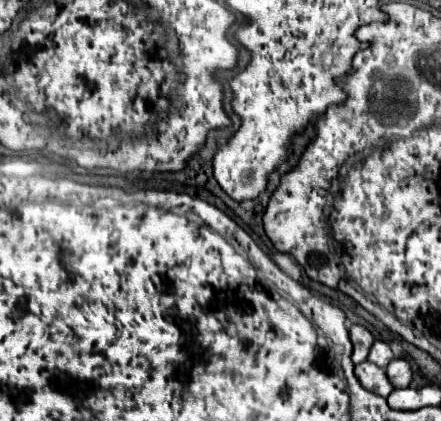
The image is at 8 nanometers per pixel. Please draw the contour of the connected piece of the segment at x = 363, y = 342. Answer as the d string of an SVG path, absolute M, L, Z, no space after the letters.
M352 325L350 327L350 339L352 339L352 345L354 345L352 361L354 361L354 365L358 365L358 363L366 361L368 351L370 351L370 347L374 343L374 335L362 325Z

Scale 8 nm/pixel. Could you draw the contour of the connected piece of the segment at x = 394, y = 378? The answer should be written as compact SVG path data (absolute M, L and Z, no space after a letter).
M394 359L386 367L386 373L388 373L388 379L392 381L392 385L398 389L408 387L412 381L412 369L410 369L410 363L406 359Z

